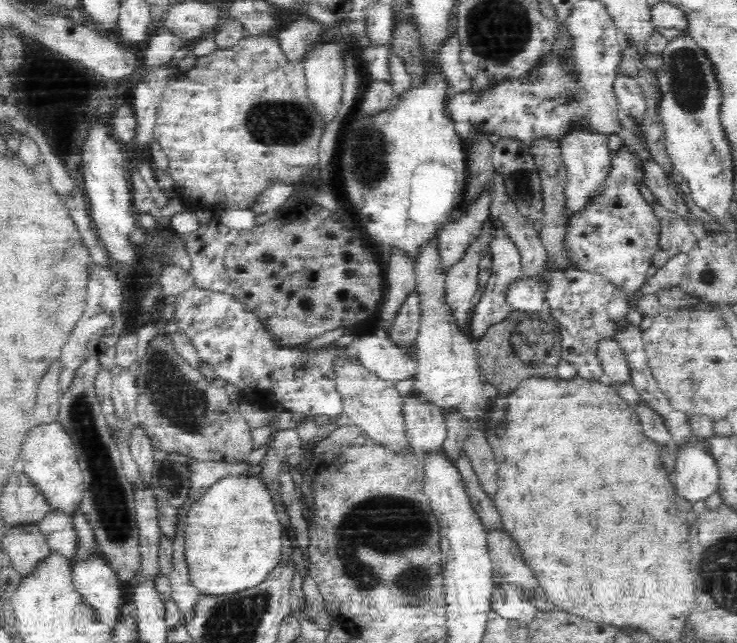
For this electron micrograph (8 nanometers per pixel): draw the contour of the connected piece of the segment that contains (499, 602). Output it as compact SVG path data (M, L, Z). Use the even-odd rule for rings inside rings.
M502 581L491 584L490 608L500 618L529 621L537 608L526 598L526 592L518 585Z

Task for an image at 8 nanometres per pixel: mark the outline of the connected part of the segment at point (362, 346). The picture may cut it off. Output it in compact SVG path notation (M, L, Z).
M371 332L356 338L347 350L356 354L369 372L394 384L412 380L419 372L420 345L417 338L401 345L390 337Z

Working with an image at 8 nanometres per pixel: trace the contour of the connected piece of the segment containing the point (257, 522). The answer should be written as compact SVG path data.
M230 475L217 480L190 508L185 530L185 561L191 585L204 596L224 596L254 588L282 554L282 525L259 476Z

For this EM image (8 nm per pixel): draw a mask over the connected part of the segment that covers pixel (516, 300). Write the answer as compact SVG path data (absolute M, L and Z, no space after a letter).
M520 276L512 282L508 282L504 299L514 312L535 314L542 309L544 293L542 293L542 288L536 281Z

